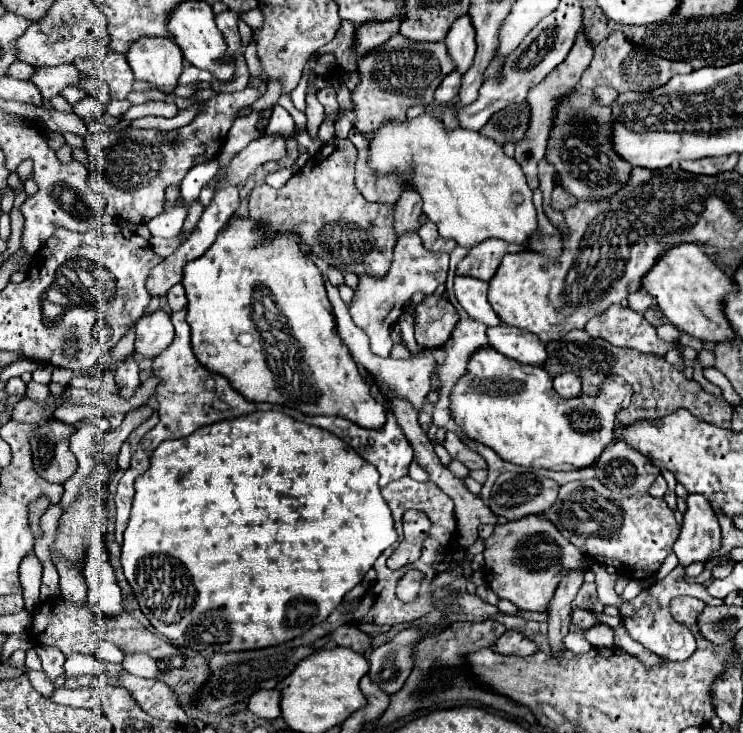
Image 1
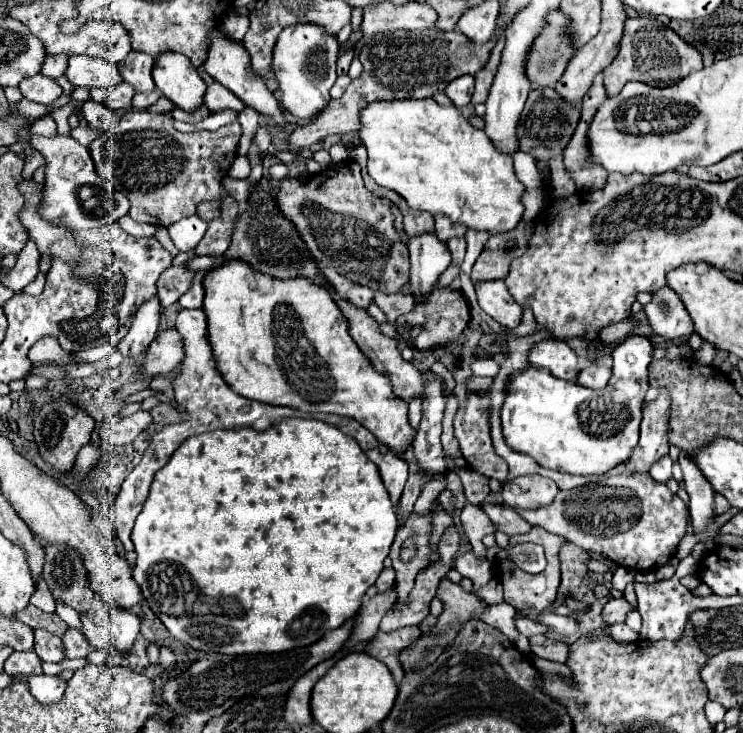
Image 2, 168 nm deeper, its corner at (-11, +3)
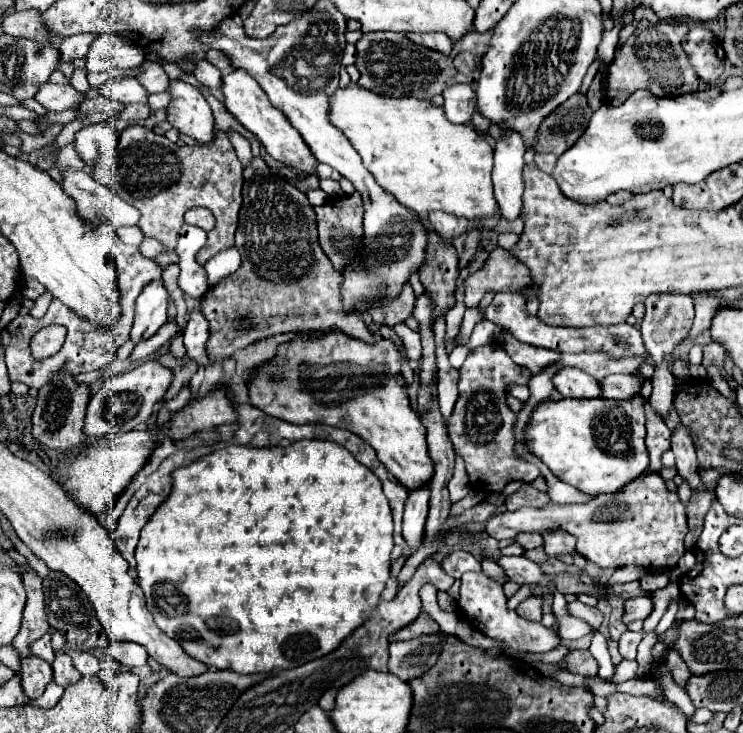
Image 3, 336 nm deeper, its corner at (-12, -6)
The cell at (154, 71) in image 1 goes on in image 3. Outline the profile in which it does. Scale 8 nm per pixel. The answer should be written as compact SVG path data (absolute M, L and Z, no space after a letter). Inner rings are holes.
M170 82L172 102L168 104L168 122L184 136L194 138L198 144L214 140L214 116L210 104L198 88L186 82Z

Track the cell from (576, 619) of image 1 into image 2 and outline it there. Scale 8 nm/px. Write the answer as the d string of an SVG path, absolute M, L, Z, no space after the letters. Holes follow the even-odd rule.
M623 597L621 599L609 599L603 607L601 617L607 625L615 625L615 623L623 623L629 611L631 611L631 605Z

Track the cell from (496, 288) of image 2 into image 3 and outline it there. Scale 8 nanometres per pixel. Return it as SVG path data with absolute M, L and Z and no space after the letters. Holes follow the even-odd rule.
M498 292L492 300L492 304L486 308L486 318L500 326L502 330L514 334L520 342L540 346L540 348L550 348L550 350L560 350L566 354L580 354L580 352L606 352L612 358L628 358L628 356L644 356L644 344L640 330L636 326L630 326L626 322L614 324L614 326L592 326L592 328L558 328L558 326L548 326L540 322L536 316L530 316L526 310L526 298L522 294L504 294Z

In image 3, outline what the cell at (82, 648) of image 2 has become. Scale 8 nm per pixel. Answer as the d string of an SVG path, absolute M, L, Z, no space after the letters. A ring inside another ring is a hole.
M64 652L56 654L56 660L54 660L52 668L54 668L54 682L60 684L62 688L68 688L70 684L74 684L82 678L82 674L72 666L72 658Z

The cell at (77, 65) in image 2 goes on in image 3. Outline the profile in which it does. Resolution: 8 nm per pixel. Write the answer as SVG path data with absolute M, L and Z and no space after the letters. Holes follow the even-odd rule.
M130 76L110 78L106 84L100 86L98 92L102 96L118 100L122 104L134 104L134 102L148 104L148 92L144 90L144 86L136 78L130 78Z

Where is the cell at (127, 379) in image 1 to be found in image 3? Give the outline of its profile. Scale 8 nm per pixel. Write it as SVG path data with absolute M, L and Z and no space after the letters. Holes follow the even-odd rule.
M158 280L144 286L140 296L136 298L136 312L130 340L138 344L154 336L166 322L166 310L168 310L168 292L164 288L164 282Z

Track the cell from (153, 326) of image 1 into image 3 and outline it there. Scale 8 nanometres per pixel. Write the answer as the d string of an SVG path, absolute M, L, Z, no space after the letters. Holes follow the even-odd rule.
M146 360L142 366L136 366L130 372L112 376L110 380L106 380L102 390L92 396L88 404L84 434L90 440L96 440L106 434L130 432L138 428L150 418L150 414L154 412L154 404L164 398L170 382L172 382L172 370L164 368L158 360Z

